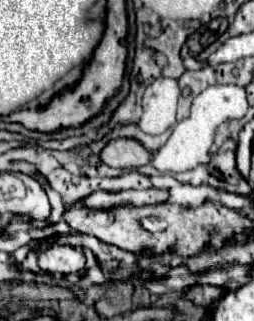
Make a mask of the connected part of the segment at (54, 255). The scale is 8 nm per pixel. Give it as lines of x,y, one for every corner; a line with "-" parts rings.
50,246
38,256
38,264
46,274
76,274
84,270
86,258
78,248
72,246

